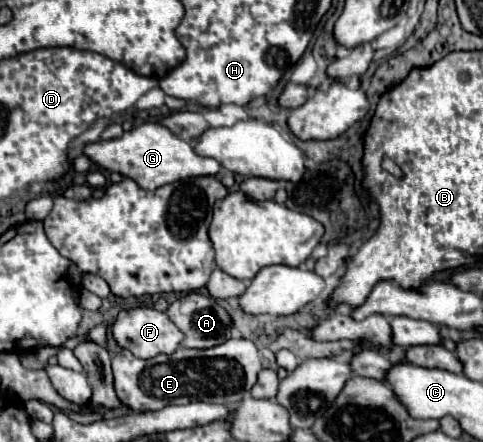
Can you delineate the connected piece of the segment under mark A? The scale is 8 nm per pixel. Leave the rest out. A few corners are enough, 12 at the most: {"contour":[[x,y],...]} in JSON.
{"contour":[[187,293],[167,317],[185,333],[181,347],[231,339],[231,319],[211,297]]}

